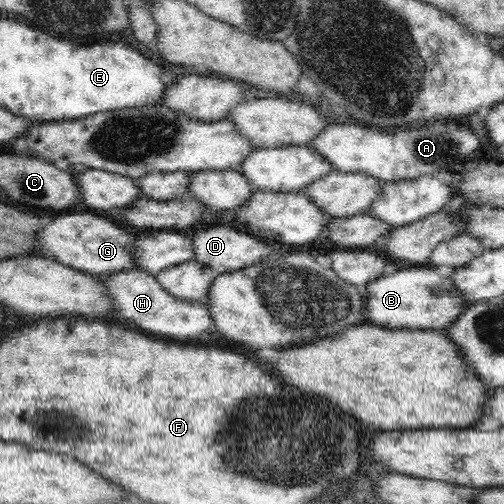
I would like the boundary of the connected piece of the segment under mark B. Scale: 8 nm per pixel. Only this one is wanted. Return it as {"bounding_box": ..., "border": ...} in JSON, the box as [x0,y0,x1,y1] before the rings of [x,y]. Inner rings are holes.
{"bounding_box":[358,263,469,331],"border":[[[428,263],[411,269],[398,269],[358,285],[366,322],[376,322],[387,329],[422,329],[442,331],[464,312],[469,302],[463,300],[448,277],[439,276]]]}

